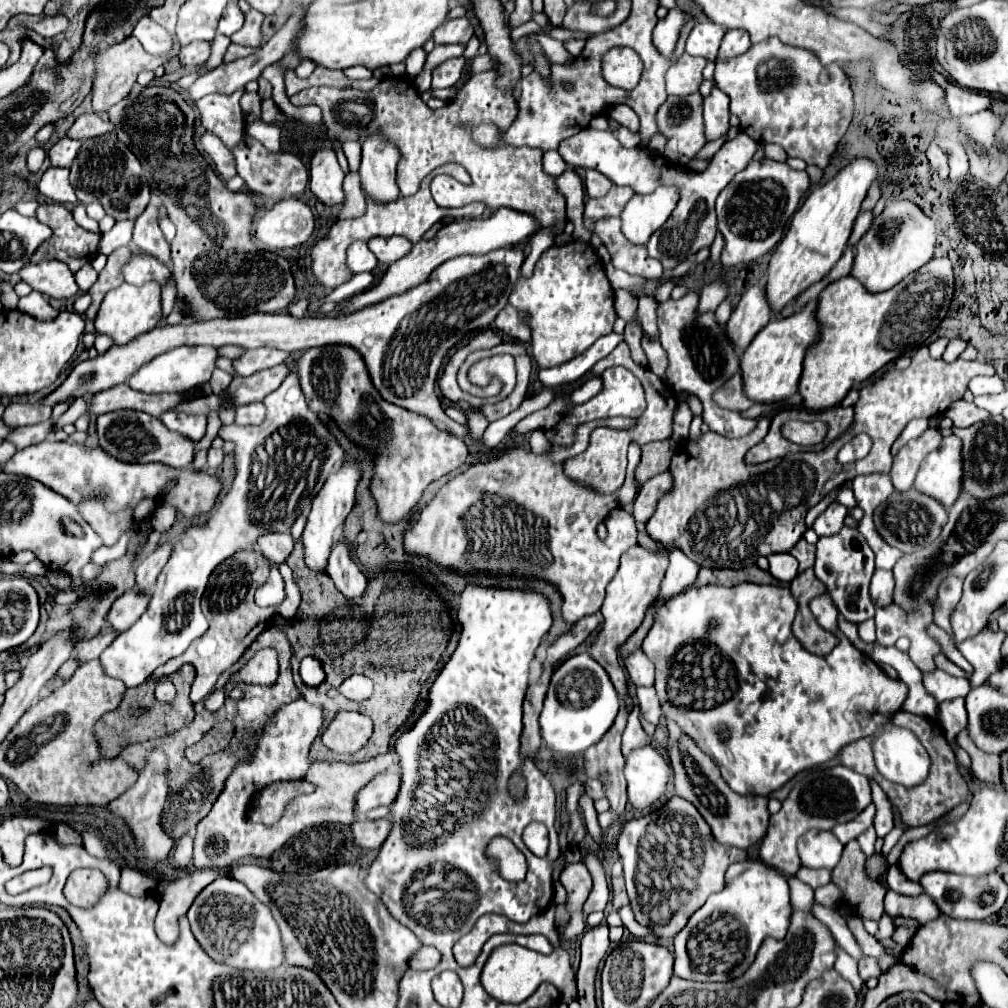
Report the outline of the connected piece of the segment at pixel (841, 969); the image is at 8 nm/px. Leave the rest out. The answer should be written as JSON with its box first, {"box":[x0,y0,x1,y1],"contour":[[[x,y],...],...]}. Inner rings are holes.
{"box":[835,946,864,993],"contour":[[[837,946],[837,962],[835,962],[835,970],[837,970],[845,980],[849,980],[849,982],[853,984],[857,993],[860,992],[864,982],[859,978],[859,974],[857,974],[857,960],[851,958],[851,956],[849,956],[843,948],[839,948],[839,946]]]}

